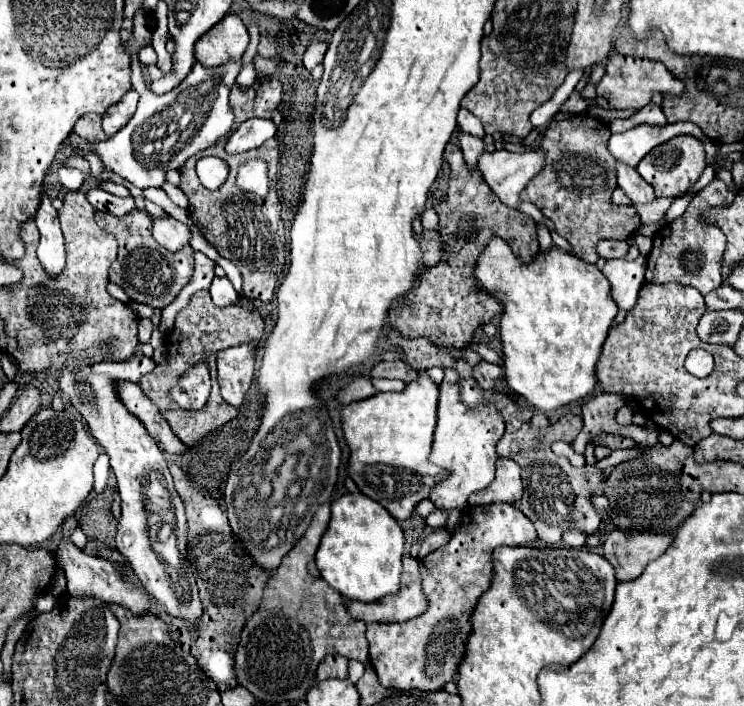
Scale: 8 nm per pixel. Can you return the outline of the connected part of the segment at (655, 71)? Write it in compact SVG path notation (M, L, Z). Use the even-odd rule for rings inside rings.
M611 51L605 65L605 75L597 83L597 105L603 109L635 109L649 105L653 99L653 93L671 95L671 97L683 97L685 95L685 83L681 83L675 75L667 71L663 63L653 63L649 59L629 57L621 55L617 51Z

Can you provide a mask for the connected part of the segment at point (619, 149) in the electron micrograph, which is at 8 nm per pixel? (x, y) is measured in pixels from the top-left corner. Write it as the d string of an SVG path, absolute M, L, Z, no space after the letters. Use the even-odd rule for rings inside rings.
M667 123L663 127L653 127L653 125L637 125L629 131L623 131L623 133L617 133L617 135L611 135L609 143L607 143L607 149L609 153L629 165L629 167L637 167L637 163L657 145L669 141L671 137L677 137L677 135L693 135L697 139L705 139L705 133L693 125L693 123Z

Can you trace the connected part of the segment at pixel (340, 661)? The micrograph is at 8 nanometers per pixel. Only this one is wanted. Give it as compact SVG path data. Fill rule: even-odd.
M327 655L319 667L317 667L317 679L323 681L323 679L347 679L347 667L349 667L349 661L343 657L343 655Z

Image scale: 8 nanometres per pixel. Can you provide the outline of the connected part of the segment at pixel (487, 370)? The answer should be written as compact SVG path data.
M481 361L481 363L477 363L475 369L473 369L473 377L477 379L477 383L479 383L479 387L481 387L483 391L495 389L497 381L503 377L503 369L501 369L499 365L491 365L491 363Z

